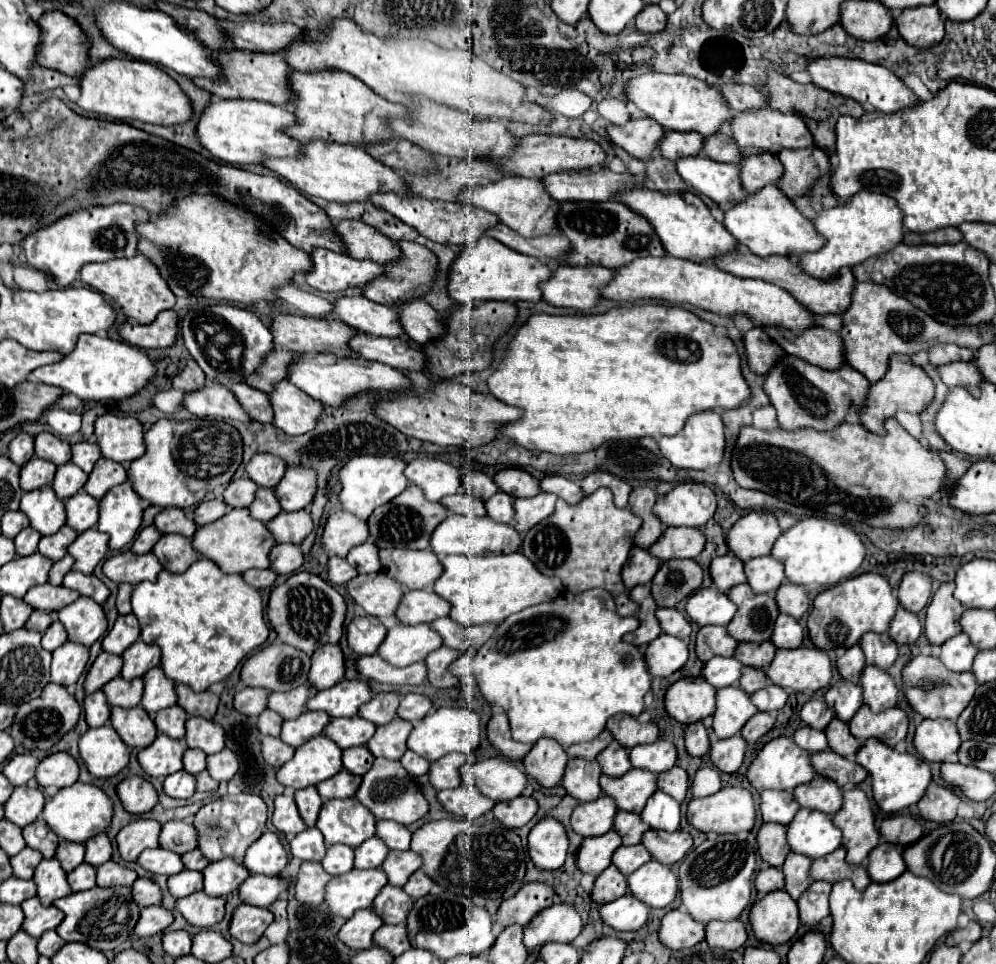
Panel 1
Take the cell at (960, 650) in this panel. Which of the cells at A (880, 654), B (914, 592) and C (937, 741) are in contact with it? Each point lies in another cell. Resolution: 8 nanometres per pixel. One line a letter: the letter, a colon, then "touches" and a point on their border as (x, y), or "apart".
A: apart
B: apart
C: apart

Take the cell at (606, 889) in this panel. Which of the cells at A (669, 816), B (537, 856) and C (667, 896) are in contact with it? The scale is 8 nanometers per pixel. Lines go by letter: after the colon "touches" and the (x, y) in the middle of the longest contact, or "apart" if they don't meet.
A: apart
B: apart
C: touches (626, 884)

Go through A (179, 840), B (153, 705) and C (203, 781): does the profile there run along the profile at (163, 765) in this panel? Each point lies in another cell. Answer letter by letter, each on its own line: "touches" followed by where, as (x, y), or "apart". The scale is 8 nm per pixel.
A: apart
B: apart
C: apart

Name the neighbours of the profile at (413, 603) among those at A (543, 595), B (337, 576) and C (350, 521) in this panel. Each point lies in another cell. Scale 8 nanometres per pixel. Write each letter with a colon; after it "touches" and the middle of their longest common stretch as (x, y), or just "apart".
A: touches (442, 598)
B: apart
C: apart

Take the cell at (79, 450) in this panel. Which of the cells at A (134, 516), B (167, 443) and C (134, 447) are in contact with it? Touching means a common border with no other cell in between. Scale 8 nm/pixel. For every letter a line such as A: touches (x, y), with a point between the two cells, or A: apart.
A: apart
B: apart
C: touches (99, 447)

